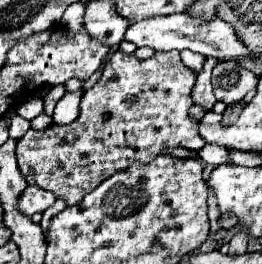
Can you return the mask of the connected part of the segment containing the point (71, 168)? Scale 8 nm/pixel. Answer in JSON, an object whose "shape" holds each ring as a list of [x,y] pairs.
{"shape":[[[178,50],[170,52],[156,52],[148,60],[138,60],[136,54],[114,52],[108,62],[104,64],[100,80],[84,92],[84,100],[80,104],[80,120],[68,126],[52,124],[46,130],[28,130],[22,140],[18,140],[16,156],[22,174],[26,176],[28,184],[36,184],[44,190],[54,192],[58,198],[66,200],[68,206],[78,204],[88,192],[92,192],[100,182],[110,178],[114,172],[126,170],[132,162],[148,164],[156,156],[164,154],[168,148],[182,146],[186,150],[202,150],[204,140],[198,134],[198,122],[188,118],[188,108],[192,106],[192,86],[194,86],[194,72],[188,70]]]}

